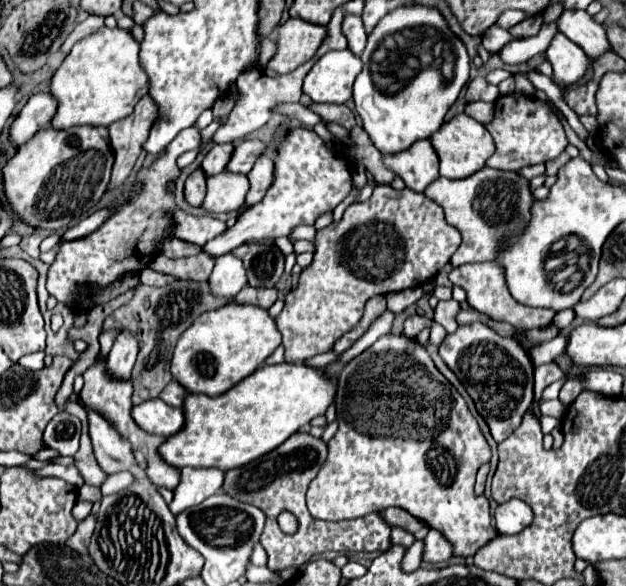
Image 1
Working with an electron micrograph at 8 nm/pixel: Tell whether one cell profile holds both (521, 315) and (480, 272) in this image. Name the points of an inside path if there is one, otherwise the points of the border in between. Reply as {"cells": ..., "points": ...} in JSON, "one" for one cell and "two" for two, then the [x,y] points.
{"cells":"one","points":[[496,281],[487,271]]}

